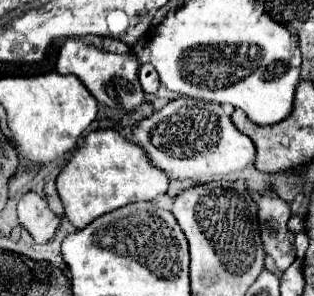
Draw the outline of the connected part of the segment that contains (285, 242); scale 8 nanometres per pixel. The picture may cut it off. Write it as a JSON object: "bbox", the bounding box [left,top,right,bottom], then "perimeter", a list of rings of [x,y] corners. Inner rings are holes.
{"bbox":[257,195,295,271],"perimeter":[[[261,195],[257,199],[257,205],[259,205],[259,227],[265,253],[275,259],[279,271],[285,271],[295,261],[295,249],[293,249],[295,235],[287,231],[289,203],[277,197]]]}

